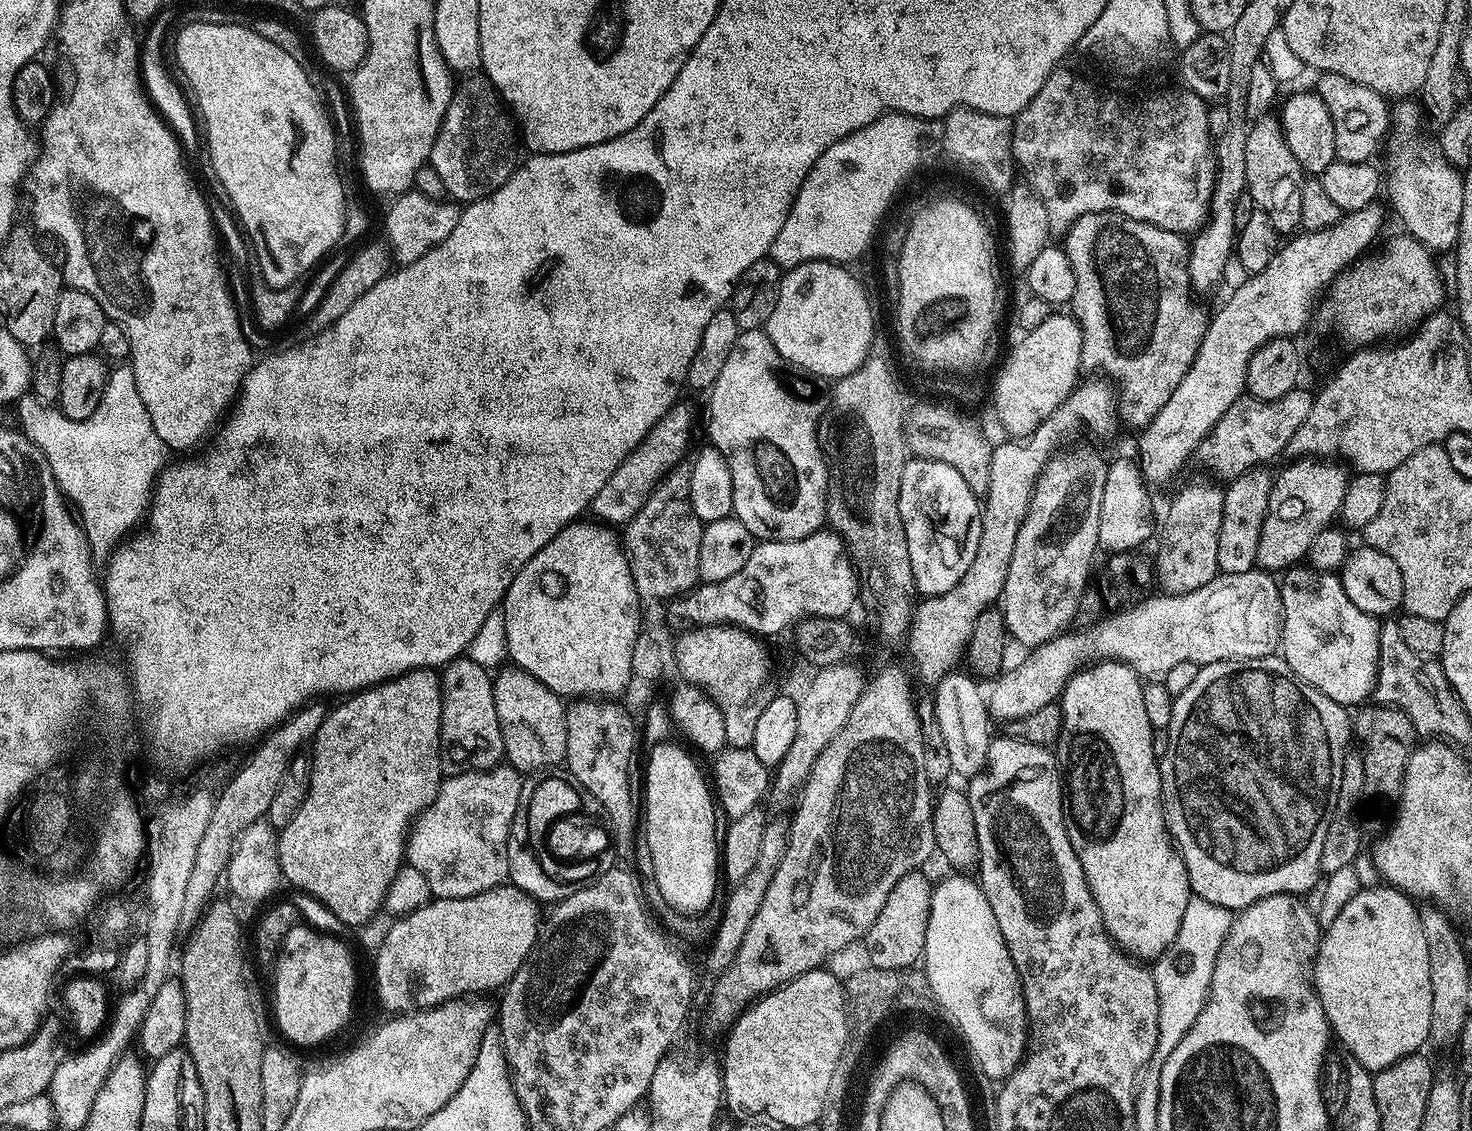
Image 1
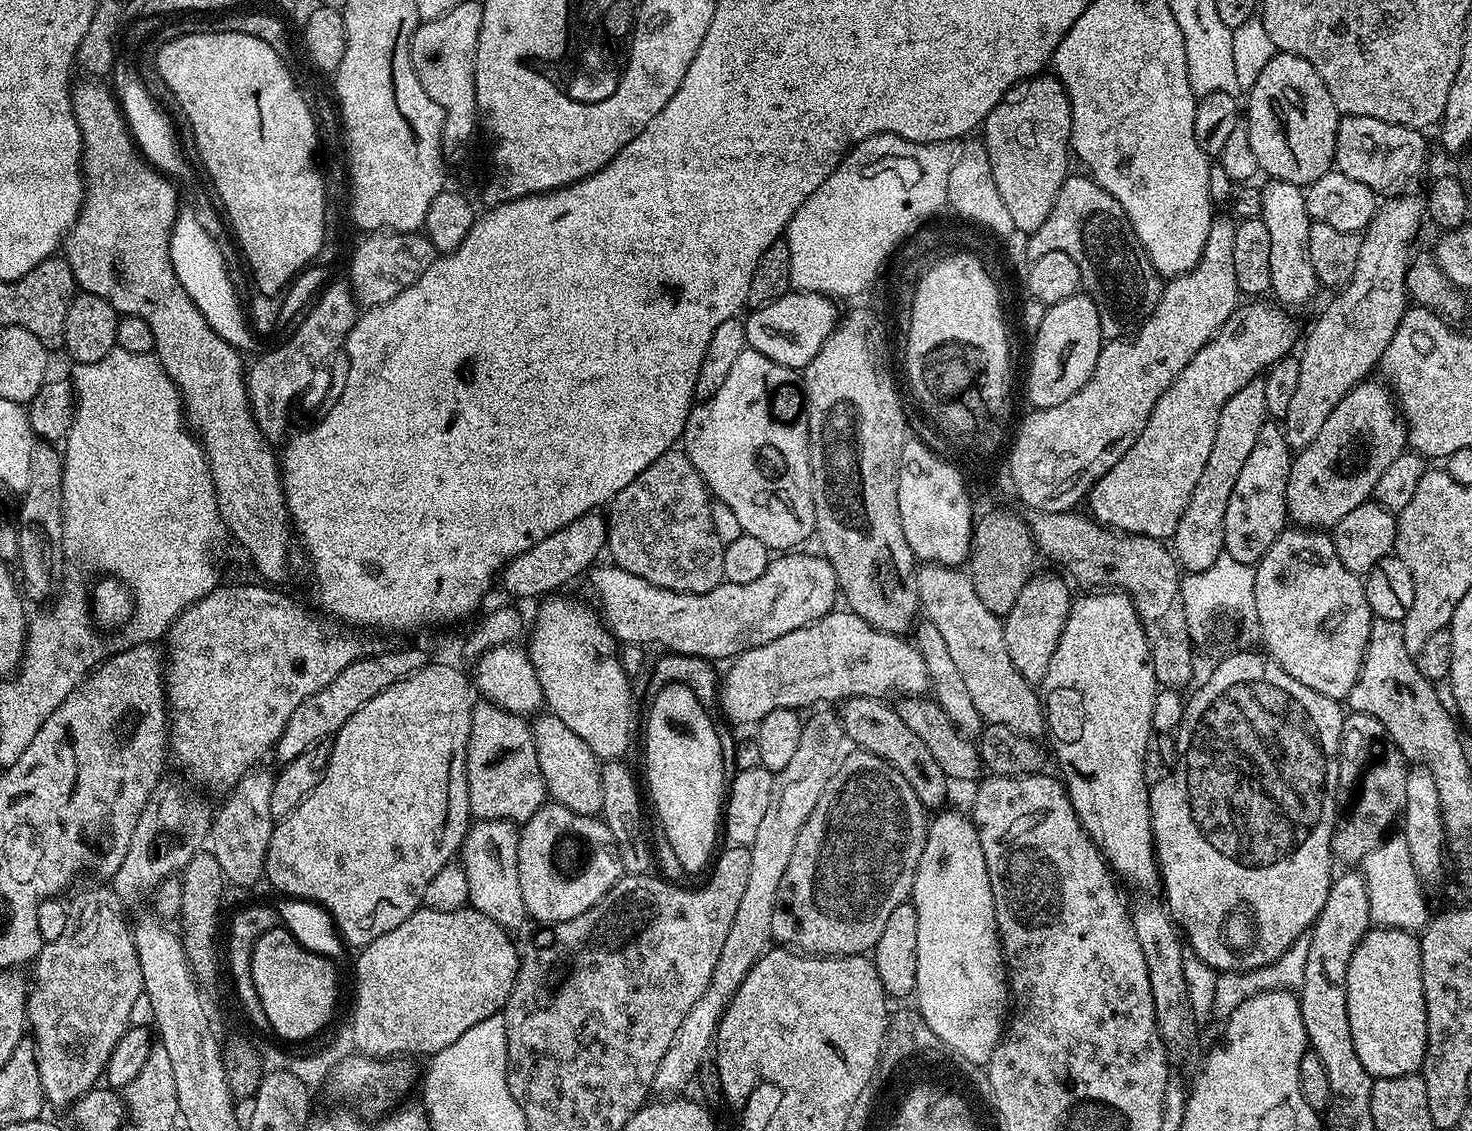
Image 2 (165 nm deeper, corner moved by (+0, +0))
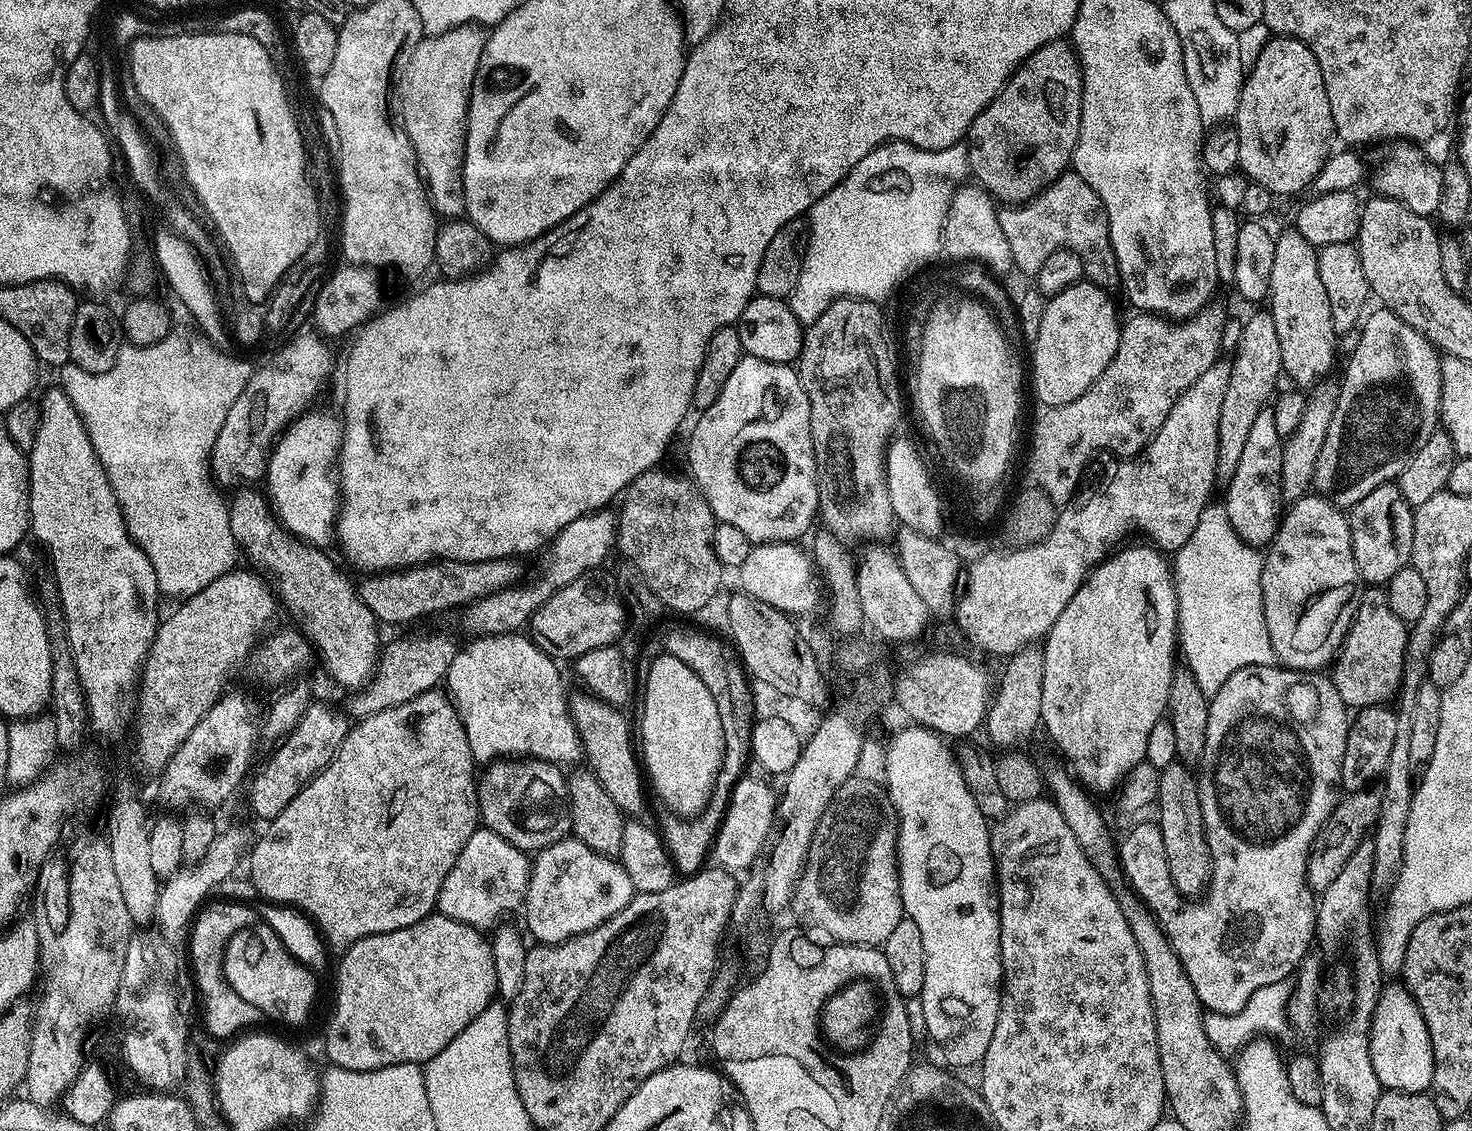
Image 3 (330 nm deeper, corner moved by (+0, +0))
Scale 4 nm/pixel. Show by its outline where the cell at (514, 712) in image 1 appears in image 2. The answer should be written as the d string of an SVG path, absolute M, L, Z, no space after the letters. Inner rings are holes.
M540 714L531 721L532 737L534 738L534 750L538 754L538 770L542 770L544 784L548 788L548 796L555 803L566 806L583 816L599 817L602 806L602 784L600 782L601 761L562 722L562 718L551 714Z

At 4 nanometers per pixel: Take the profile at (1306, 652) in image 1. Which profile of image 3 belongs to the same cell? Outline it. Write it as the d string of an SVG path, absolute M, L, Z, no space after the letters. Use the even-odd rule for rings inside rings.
M1309 494L1291 501L1263 557L1264 568L1260 579L1262 606L1266 614L1266 630L1276 651L1277 661L1285 668L1297 670L1320 670L1331 665L1340 651L1348 627L1356 617L1358 593L1362 588L1358 566L1354 562L1347 515L1319 494Z

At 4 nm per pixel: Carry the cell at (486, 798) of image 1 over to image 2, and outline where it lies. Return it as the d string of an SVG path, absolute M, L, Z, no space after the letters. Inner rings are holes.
M476 820L458 853L468 883L468 904L509 930L522 927L526 921L522 886L518 882L519 841L517 825L511 820Z

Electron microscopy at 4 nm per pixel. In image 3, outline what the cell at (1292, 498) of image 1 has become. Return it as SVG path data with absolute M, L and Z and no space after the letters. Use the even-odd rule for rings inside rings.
M1383 306L1377 307L1377 309L1377 312L1369 311L1359 325L1358 335L1355 337L1355 339L1357 338L1356 345L1352 348L1352 357L1349 358L1348 365L1344 368L1344 381L1338 384L1334 418L1330 418L1330 430L1326 430L1326 442L1322 442L1322 450L1318 454L1318 466L1312 479L1315 491L1332 501L1341 510L1352 509L1358 502L1362 502L1362 498L1366 498L1366 494L1370 494L1370 490L1399 478L1402 470L1406 470L1410 458L1414 458L1414 454L1418 454L1418 450L1422 450L1422 446L1426 446L1426 438L1430 438L1430 434L1437 431L1440 424L1441 353L1436 345L1431 344L1417 328L1412 328L1406 322L1402 322L1402 318L1398 318L1398 314L1394 314L1389 308Z

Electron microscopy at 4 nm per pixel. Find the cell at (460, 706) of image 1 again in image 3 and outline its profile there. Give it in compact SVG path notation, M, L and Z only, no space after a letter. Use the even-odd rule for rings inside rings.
M526 758L521 762L497 763L487 772L478 784L483 827L529 854L557 844L572 832L572 809L566 776L560 773L563 771L557 765L548 760Z

